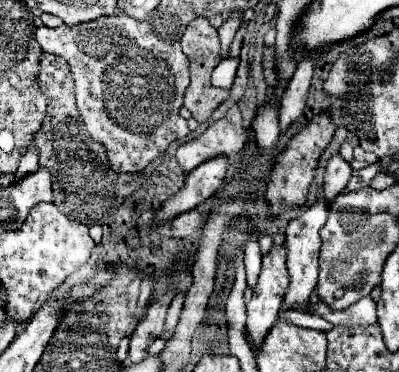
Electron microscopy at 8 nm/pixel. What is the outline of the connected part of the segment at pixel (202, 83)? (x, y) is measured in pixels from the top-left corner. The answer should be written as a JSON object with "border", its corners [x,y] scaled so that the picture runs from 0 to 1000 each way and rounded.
{"border":[[[494,43],[454,97],[454,129],[479,167],[479,226],[459,253],[459,285],[484,306],[494,328],[514,328],[529,301],[574,258],[574,242],[549,242],[529,231],[529,194],[549,172],[549,97],[544,81],[519,59],[519,48]]]}

